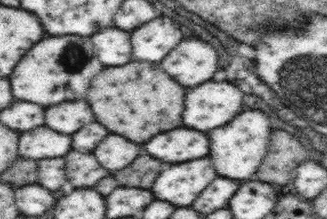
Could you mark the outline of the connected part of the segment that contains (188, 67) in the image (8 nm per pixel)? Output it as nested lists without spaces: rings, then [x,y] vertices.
[[[188,38],[188,40],[182,40],[160,62],[160,68],[164,68],[182,86],[192,88],[212,80],[218,68],[218,54],[208,42]]]

